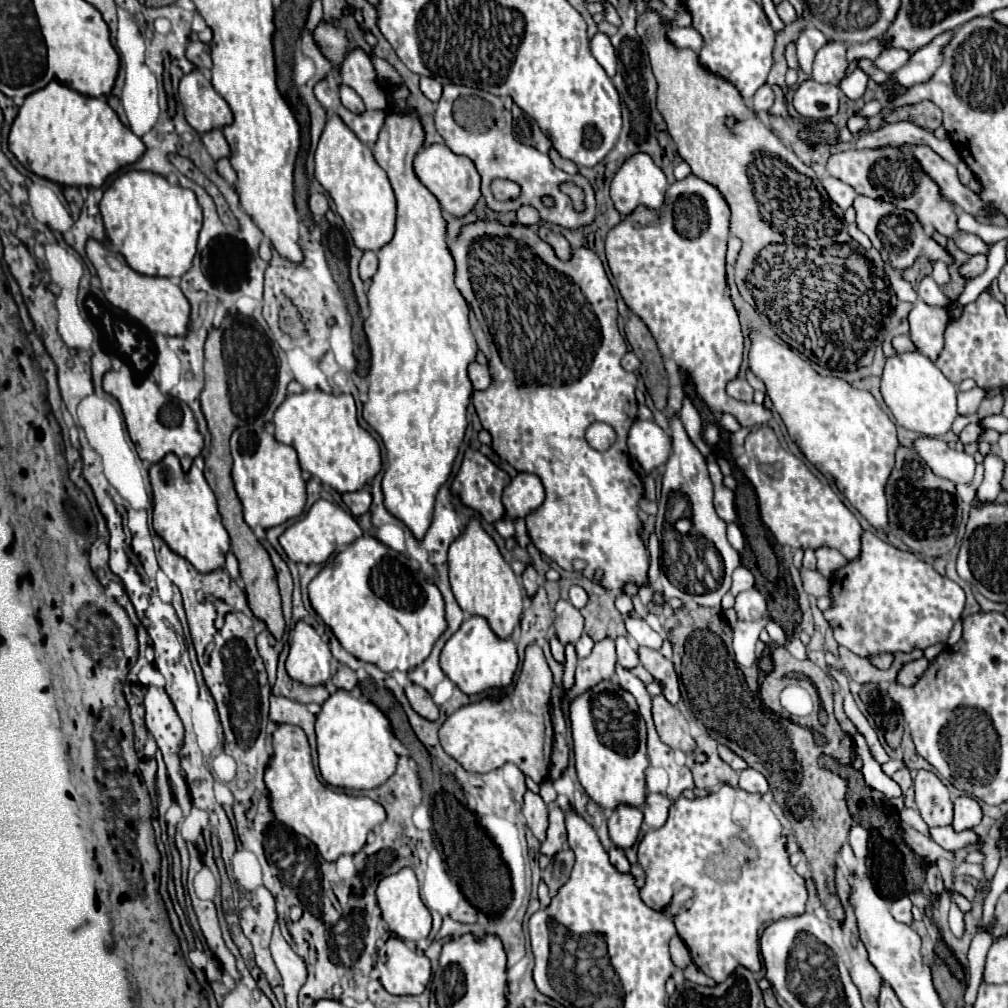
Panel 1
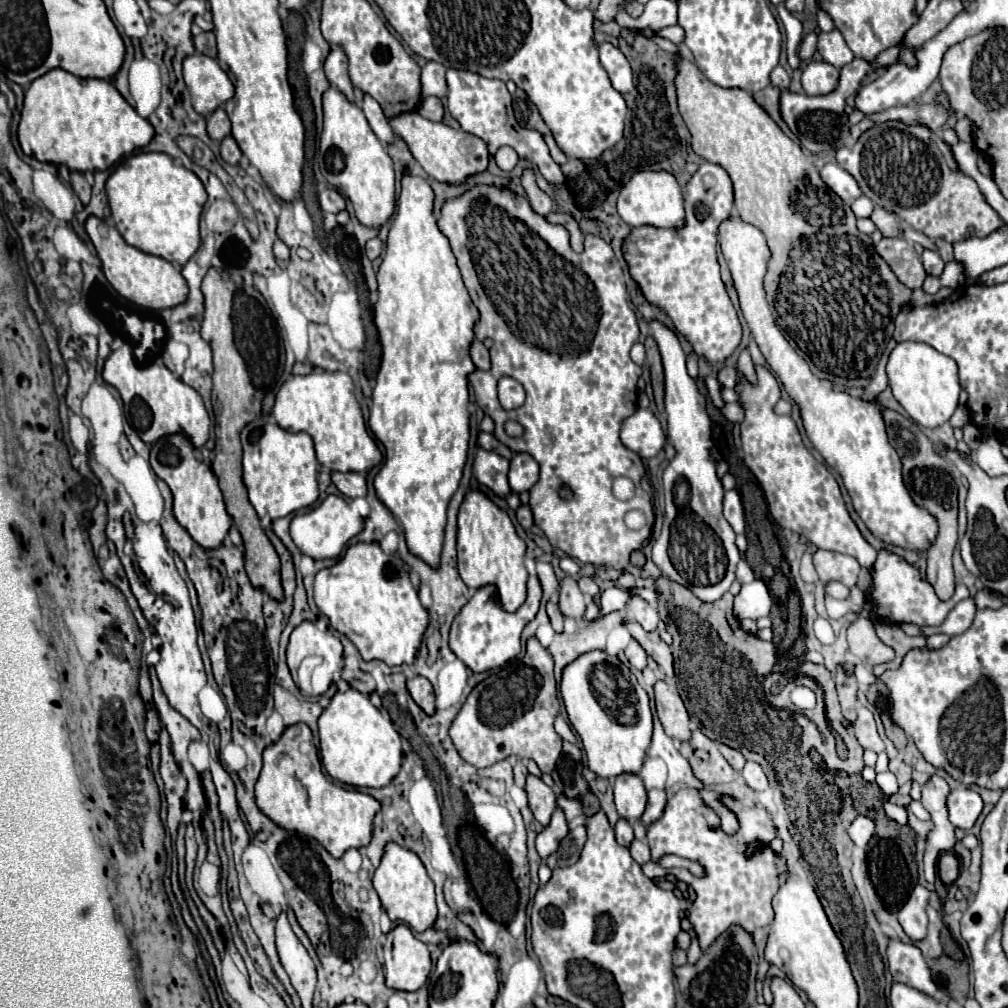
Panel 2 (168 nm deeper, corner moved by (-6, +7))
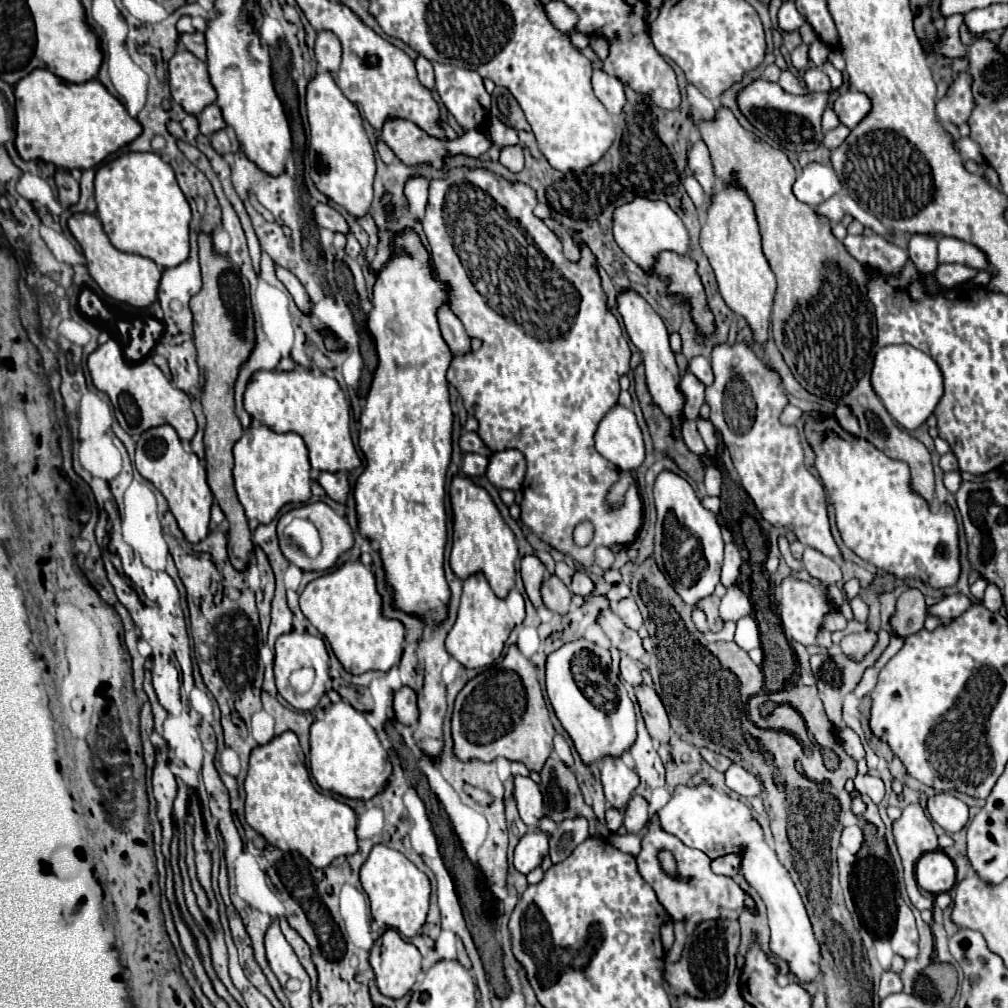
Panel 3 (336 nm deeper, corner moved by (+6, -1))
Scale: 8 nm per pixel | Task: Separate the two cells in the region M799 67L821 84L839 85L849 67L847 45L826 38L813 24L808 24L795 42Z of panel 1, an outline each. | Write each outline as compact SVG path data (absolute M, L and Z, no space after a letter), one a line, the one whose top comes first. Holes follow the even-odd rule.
M808 24L801 34L799 40L795 42L797 48L797 58L799 60L799 67L804 71L804 74L810 74L813 69L813 61L816 52L828 43L829 39L824 36L818 28L813 24Z
M831 40L816 52L811 77L821 84L839 85L849 67L847 45Z

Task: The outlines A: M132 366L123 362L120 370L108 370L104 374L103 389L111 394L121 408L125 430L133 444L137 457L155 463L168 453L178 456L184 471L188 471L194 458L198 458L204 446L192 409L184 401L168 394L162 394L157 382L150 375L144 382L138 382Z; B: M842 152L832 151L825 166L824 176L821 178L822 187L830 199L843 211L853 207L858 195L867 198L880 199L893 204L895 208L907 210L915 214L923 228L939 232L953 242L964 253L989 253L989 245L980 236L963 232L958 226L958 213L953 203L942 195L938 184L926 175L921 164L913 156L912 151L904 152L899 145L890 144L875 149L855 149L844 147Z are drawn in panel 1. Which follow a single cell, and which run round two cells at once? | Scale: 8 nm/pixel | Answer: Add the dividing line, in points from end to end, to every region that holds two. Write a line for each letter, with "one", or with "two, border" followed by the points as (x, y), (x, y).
A: one
B: two, border (826, 175), (841, 179), (858, 194)

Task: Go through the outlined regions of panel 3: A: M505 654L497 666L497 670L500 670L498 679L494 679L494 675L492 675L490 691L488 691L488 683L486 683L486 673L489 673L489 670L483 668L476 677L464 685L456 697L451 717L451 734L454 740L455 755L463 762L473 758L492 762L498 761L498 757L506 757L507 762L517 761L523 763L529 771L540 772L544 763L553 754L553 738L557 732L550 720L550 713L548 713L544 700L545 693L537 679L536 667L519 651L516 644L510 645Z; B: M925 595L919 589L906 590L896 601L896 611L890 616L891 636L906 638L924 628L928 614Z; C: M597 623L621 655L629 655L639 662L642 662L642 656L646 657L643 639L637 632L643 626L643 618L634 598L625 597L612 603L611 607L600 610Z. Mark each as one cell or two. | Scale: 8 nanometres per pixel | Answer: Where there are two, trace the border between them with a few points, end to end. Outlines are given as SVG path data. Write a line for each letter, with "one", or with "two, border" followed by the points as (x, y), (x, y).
A: one
B: one
C: two, border (611, 606), (621, 620), (636, 632)

